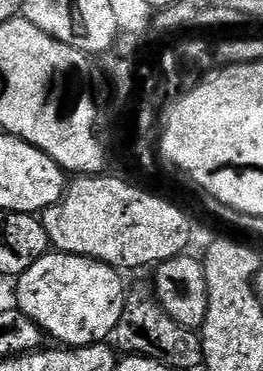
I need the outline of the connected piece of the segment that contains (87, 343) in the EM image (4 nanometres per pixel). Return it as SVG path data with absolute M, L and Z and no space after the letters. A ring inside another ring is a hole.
M50 253L35 266L27 269L17 280L17 308L20 314L41 328L46 336L58 339L58 344L69 349L90 347L93 343L106 342L116 332L119 321L127 311L127 287L122 272L82 255Z

